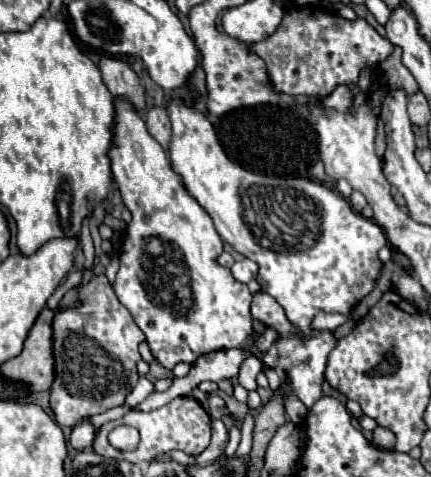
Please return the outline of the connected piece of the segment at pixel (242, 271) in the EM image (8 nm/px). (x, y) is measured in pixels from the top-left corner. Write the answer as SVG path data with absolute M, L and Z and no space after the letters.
M243 258L241 262L235 262L235 264L233 264L231 272L233 272L233 276L235 276L239 282L245 282L245 284L247 284L249 280L257 278L257 264L255 264L253 260L249 260L249 258Z

